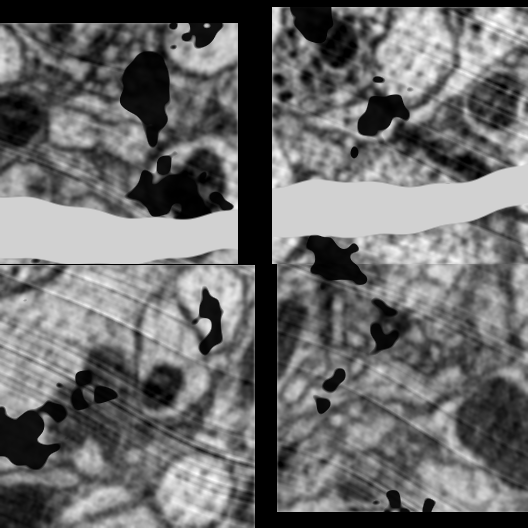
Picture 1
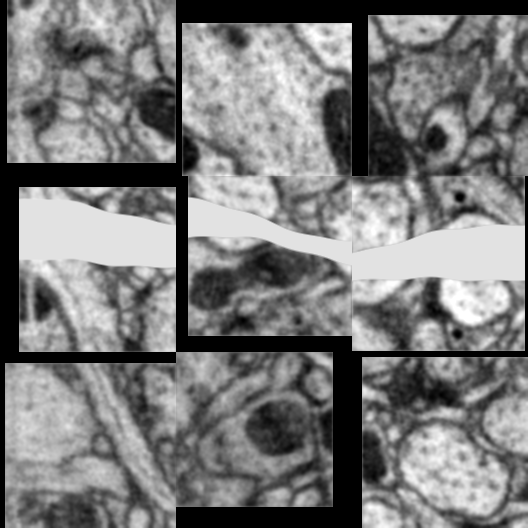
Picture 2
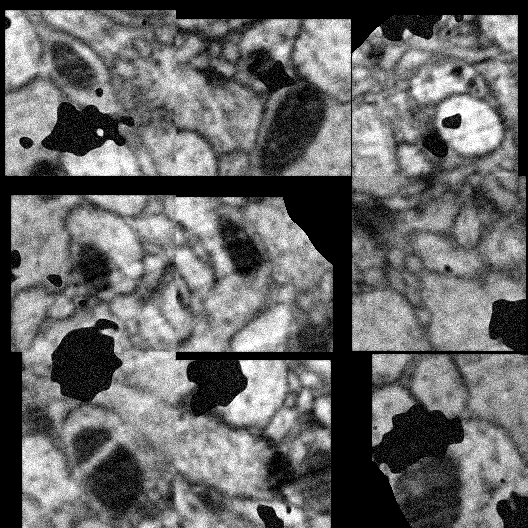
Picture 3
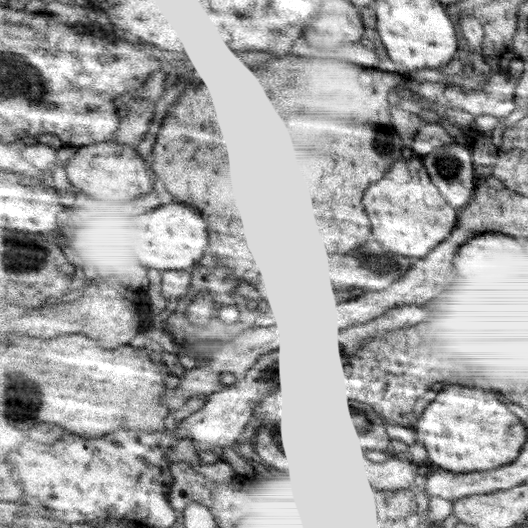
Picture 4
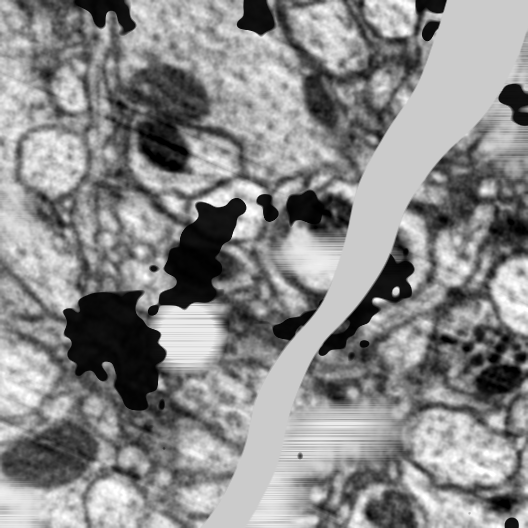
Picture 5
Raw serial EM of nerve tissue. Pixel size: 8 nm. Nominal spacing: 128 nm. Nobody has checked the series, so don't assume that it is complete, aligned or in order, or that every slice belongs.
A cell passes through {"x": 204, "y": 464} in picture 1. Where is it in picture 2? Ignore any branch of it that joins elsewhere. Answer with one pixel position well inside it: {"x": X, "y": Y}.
{"x": 78, "y": 148}

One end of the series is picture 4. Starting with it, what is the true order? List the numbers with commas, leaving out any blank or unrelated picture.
4, 3, 2, 5, 1

